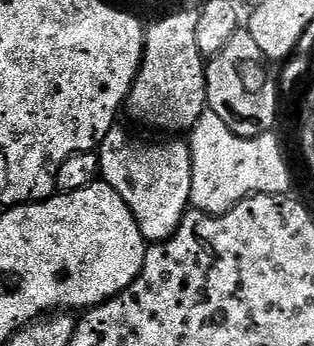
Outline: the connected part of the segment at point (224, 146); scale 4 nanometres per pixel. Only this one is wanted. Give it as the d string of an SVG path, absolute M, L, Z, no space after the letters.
M207 108L188 134L192 164L190 206L205 214L227 214L236 204L254 194L289 195L290 170L286 167L286 158L282 155L282 146L276 135L277 133L267 132L255 138L241 138L232 132L232 128L228 128L228 124L224 124L224 120L220 120L220 116L216 116L216 112Z

